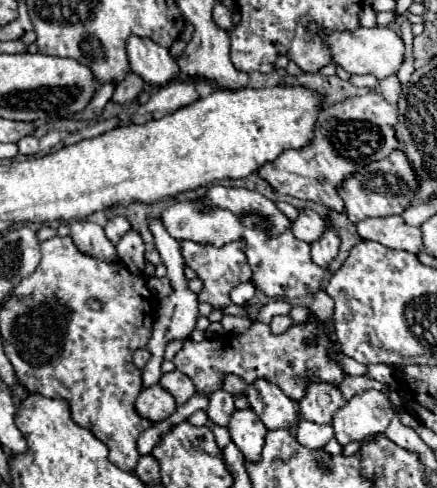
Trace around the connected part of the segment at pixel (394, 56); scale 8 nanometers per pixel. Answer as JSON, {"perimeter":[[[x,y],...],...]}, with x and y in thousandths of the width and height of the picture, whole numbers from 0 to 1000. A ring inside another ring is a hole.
{"perimeter":[[[705,45],[700,61],[714,74],[728,74],[737,90],[755,102],[760,127],[783,135],[801,152],[860,152],[860,160],[883,160],[892,152],[906,152],[920,123],[924,123],[924,90],[920,78],[892,61],[892,57],[815,57],[815,61],[741,61],[728,53],[728,45]]]}

